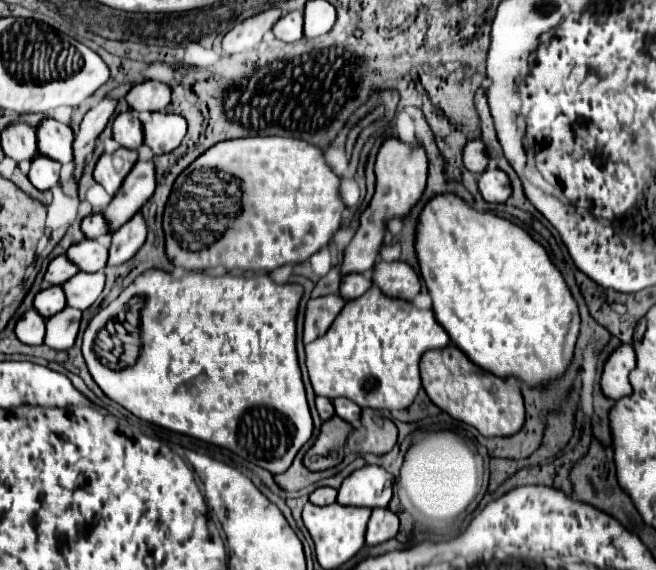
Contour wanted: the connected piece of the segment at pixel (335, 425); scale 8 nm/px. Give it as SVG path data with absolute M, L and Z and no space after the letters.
M333 418L323 424L319 438L315 444L305 452L303 464L309 470L327 470L339 464L339 452L345 446L347 434L351 432L351 424L347 424L341 418Z

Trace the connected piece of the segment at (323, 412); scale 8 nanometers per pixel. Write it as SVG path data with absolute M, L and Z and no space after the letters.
M317 398L317 412L321 416L321 420L329 420L335 412L333 412L333 402L327 400L327 398Z

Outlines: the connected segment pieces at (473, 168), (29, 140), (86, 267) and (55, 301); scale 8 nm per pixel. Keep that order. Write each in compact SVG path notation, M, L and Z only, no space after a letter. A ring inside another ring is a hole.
M471 140L465 144L463 148L463 166L469 170L469 172L475 172L475 174L481 174L489 164L489 158L485 154L485 148L483 148L483 142L481 140Z
M15 124L15 128L1 132L1 146L5 156L17 164L31 162L37 156L37 134L31 132L31 128L23 128L23 124Z
M85 238L77 244L73 244L67 250L67 256L71 262L79 264L79 268L83 272L97 272L101 268L105 268L107 262L107 244L105 240L97 240L97 238Z
M49 286L45 290L41 290L35 296L35 310L43 316L43 318L51 318L57 312L61 312L67 306L65 300L65 292L61 286Z

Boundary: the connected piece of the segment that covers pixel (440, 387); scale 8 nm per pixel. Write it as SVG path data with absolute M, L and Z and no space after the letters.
M449 344L441 352L425 352L421 358L421 380L427 396L435 406L451 418L461 420L479 430L483 436L513 436L525 424L525 408L519 384L501 380L485 370L479 370L457 346Z

